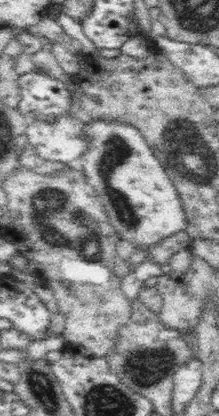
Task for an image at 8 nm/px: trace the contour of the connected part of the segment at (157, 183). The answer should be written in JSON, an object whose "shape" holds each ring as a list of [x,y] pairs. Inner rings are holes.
{"shape":[[[91,119],[83,128],[84,138],[88,140],[88,149],[81,155],[82,171],[86,182],[97,192],[117,234],[121,239],[132,243],[132,250],[127,254],[125,262],[130,263],[129,272],[133,272],[139,264],[147,261],[146,253],[151,245],[159,244],[168,236],[185,229],[187,218],[181,199],[173,181],[164,171],[166,167],[136,126],[118,122],[117,119]]]}

